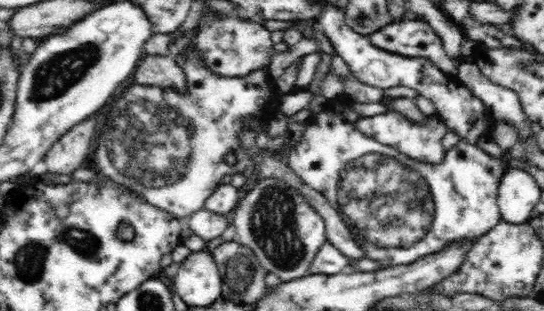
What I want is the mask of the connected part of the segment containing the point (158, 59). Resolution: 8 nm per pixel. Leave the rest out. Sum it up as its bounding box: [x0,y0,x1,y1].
[134,54,188,92]

